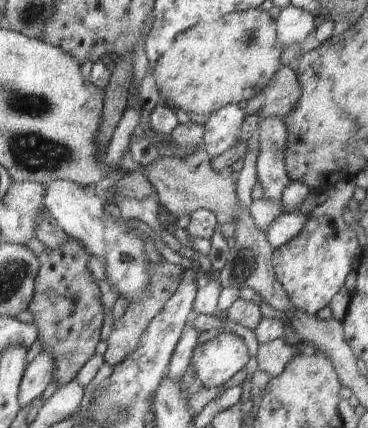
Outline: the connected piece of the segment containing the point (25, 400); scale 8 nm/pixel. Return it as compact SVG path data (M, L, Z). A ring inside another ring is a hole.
M41 350L39 354L25 368L21 383L18 400L20 409L26 408L34 399L40 398L54 376L54 360L50 354Z

